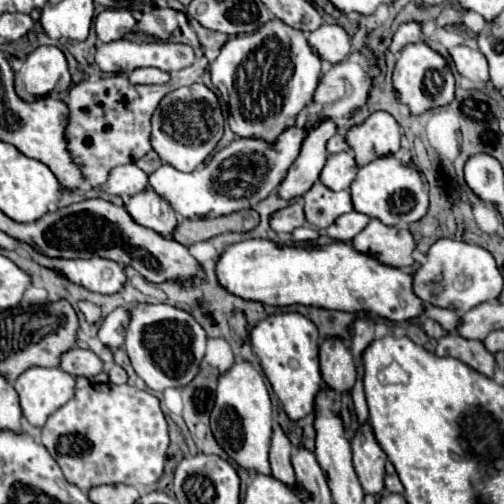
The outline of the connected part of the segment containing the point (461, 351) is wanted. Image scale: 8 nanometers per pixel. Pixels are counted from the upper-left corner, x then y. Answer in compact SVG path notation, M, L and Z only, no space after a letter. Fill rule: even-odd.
M447 333L443 335L439 341L437 341L437 349L435 353L439 357L455 357L463 363L467 363L469 367L477 369L479 373L487 375L487 377L493 377L493 367L495 367L495 359L493 355L483 347L481 341L471 341L471 339L465 339L457 333Z

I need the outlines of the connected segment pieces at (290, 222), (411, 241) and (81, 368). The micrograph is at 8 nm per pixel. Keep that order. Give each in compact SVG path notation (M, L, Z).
M291 203L289 207L277 211L271 219L271 227L277 233L291 233L293 229L305 225L305 213L299 203Z
M371 219L369 225L355 235L353 245L357 251L377 257L377 261L391 267L411 267L415 263L415 237L409 231L383 225L377 219Z
M71 349L69 353L65 353L65 357L61 359L61 365L59 365L63 371L79 377L97 377L103 369L105 369L105 363L89 349Z

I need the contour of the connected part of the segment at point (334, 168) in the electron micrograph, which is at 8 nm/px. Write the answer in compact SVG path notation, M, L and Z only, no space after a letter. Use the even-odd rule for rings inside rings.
M335 153L327 157L327 165L321 171L321 183L329 187L331 191L343 191L349 189L355 175L357 175L357 163L351 153Z

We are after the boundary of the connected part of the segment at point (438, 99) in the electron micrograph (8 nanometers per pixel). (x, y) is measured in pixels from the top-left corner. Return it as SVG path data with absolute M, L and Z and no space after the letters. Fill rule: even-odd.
M417 41L417 43L403 47L403 51L395 63L393 87L399 95L399 99L403 103L407 103L411 113L415 113L415 115L425 113L425 111L439 107L439 105L447 105L455 97L453 95L455 93L455 79L453 79L451 67L447 65L445 57L441 53L437 53L435 49L431 49L425 41Z

